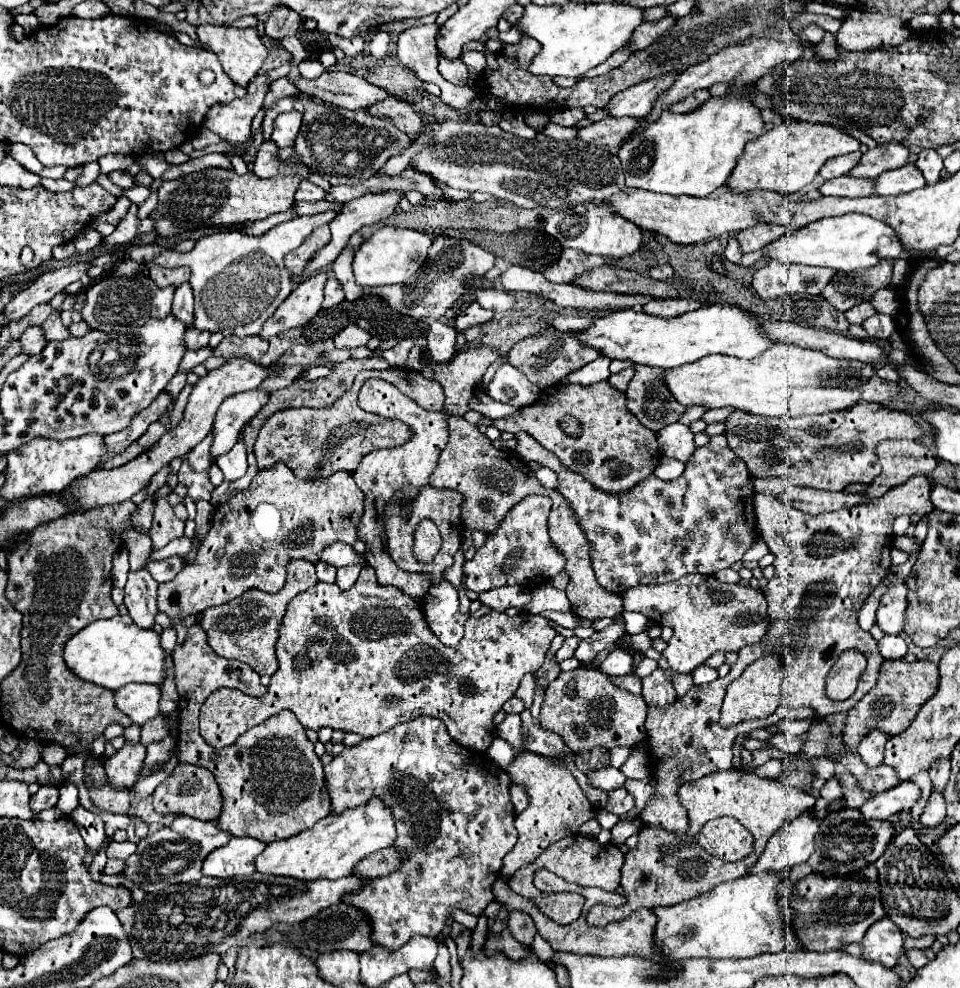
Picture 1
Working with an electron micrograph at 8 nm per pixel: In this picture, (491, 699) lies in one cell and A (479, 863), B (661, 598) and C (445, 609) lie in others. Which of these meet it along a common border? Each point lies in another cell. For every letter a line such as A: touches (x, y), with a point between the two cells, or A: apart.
A: touches (437, 719)
B: apart
C: touches (434, 633)

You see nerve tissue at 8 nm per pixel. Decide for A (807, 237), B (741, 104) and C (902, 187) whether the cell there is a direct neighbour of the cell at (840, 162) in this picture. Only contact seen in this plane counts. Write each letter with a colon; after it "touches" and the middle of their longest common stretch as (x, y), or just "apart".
A: apart
B: apart
C: apart

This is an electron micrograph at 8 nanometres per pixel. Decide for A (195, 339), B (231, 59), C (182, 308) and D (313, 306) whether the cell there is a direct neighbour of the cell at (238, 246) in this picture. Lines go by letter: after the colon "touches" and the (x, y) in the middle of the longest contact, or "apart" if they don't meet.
A: touches (202, 329)
B: apart
C: touches (193, 301)
D: touches (276, 309)

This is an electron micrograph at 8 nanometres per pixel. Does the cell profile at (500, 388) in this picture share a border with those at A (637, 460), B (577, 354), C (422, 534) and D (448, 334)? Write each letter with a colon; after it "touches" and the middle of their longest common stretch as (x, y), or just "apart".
A: touches (533, 402)
B: touches (525, 375)
C: apart
D: apart

